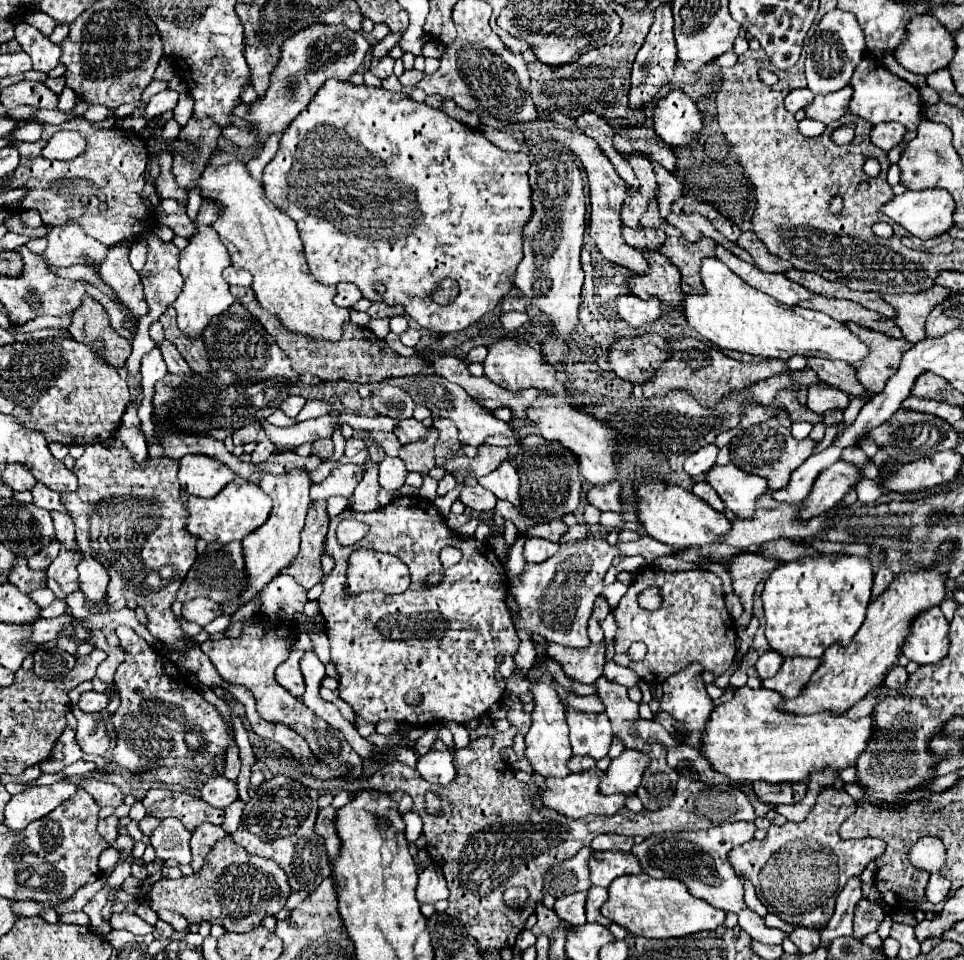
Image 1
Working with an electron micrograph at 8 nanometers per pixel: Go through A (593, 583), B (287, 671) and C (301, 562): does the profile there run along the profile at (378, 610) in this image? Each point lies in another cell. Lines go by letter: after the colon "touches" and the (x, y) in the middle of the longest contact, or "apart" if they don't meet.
A: touches (516, 628)
B: apart
C: touches (325, 535)

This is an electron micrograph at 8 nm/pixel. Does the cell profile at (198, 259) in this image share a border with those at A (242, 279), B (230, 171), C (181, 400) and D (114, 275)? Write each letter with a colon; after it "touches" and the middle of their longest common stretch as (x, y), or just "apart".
A: touches (224, 277)
B: touches (216, 229)
C: touches (216, 315)
D: apart

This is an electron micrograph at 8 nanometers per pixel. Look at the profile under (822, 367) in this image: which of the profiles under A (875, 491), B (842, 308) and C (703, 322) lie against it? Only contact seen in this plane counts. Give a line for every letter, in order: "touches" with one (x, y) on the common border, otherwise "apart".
A: apart
B: apart
C: touches (831, 358)

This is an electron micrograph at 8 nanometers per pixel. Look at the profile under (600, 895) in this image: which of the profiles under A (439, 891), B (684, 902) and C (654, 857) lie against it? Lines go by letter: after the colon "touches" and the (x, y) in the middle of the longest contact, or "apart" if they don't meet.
A: apart
B: touches (602, 905)
C: apart

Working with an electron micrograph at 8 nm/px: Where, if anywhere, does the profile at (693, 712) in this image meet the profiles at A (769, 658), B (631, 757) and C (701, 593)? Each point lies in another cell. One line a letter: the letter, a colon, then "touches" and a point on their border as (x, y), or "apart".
A: apart
B: apart
C: touches (682, 670)

